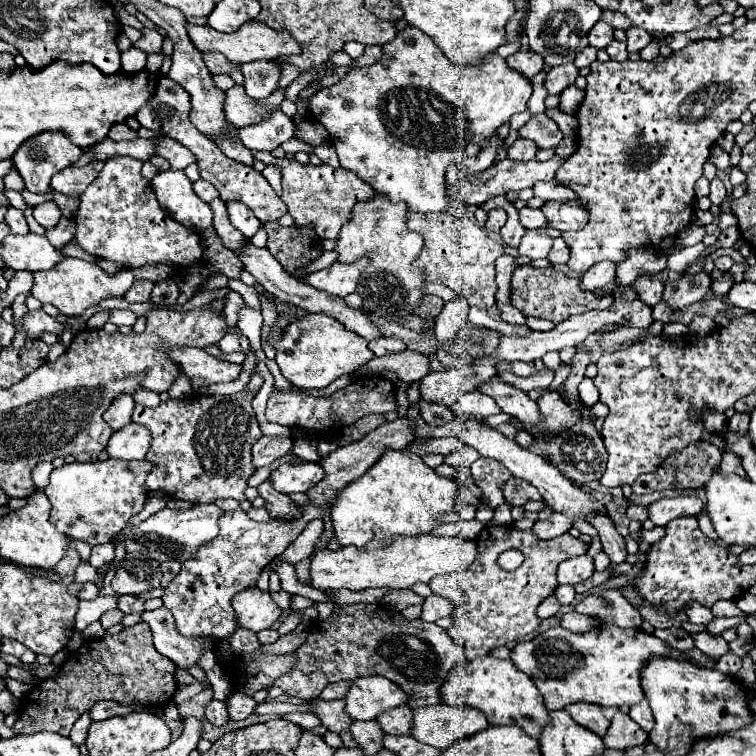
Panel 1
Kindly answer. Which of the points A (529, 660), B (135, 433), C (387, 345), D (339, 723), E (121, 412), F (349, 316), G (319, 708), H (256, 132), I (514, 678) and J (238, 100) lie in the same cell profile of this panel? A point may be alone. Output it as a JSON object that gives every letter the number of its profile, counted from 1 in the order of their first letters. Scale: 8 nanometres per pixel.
{"A":1,"B":2,"C":3,"D":4,"E":5,"F":6,"G":4,"H":7,"I":8,"J":9}

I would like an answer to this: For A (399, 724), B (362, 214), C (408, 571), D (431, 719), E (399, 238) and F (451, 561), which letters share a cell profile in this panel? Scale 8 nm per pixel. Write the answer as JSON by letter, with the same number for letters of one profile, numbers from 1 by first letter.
{"A":1,"B":2,"C":3,"D":4,"E":2,"F":3}

